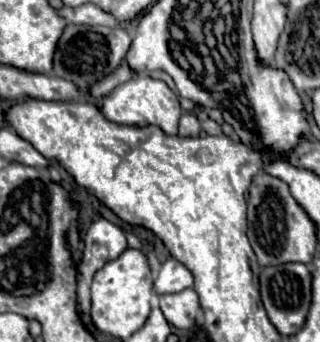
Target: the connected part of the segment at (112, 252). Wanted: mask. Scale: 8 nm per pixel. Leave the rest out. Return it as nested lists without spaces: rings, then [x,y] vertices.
[[[104,218],[96,220],[84,234],[84,256],[78,266],[78,310],[88,326],[92,326],[88,298],[92,278],[104,266],[104,262],[116,260],[124,250],[128,250],[124,232]]]

